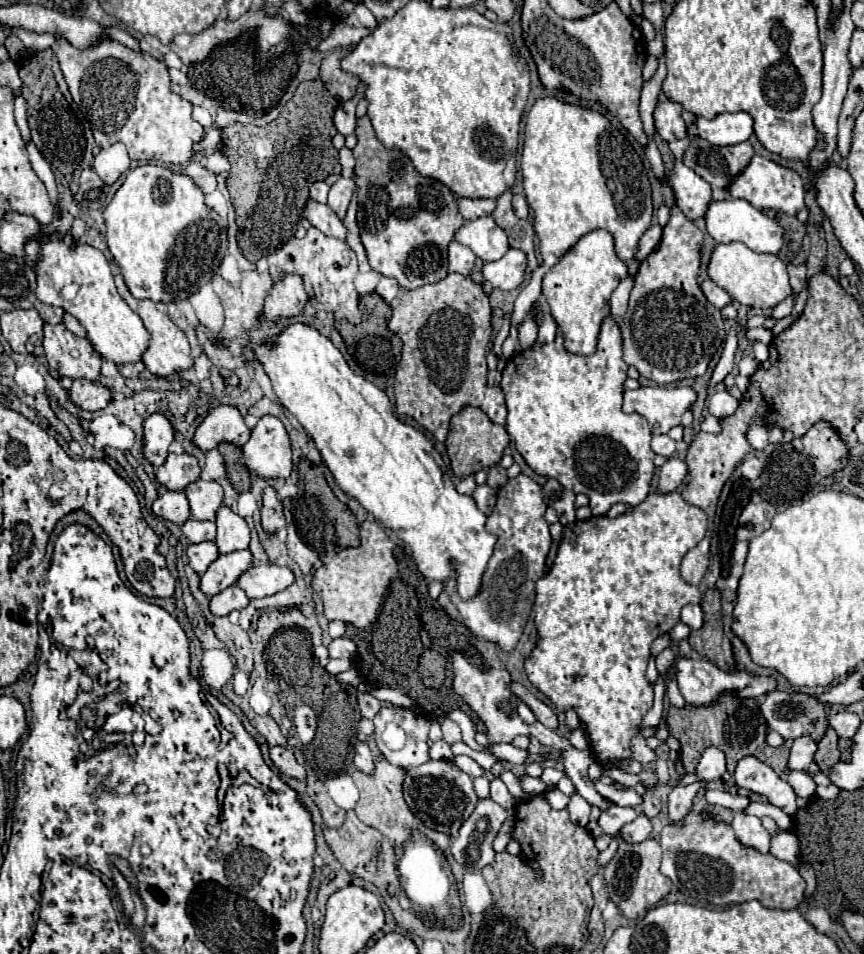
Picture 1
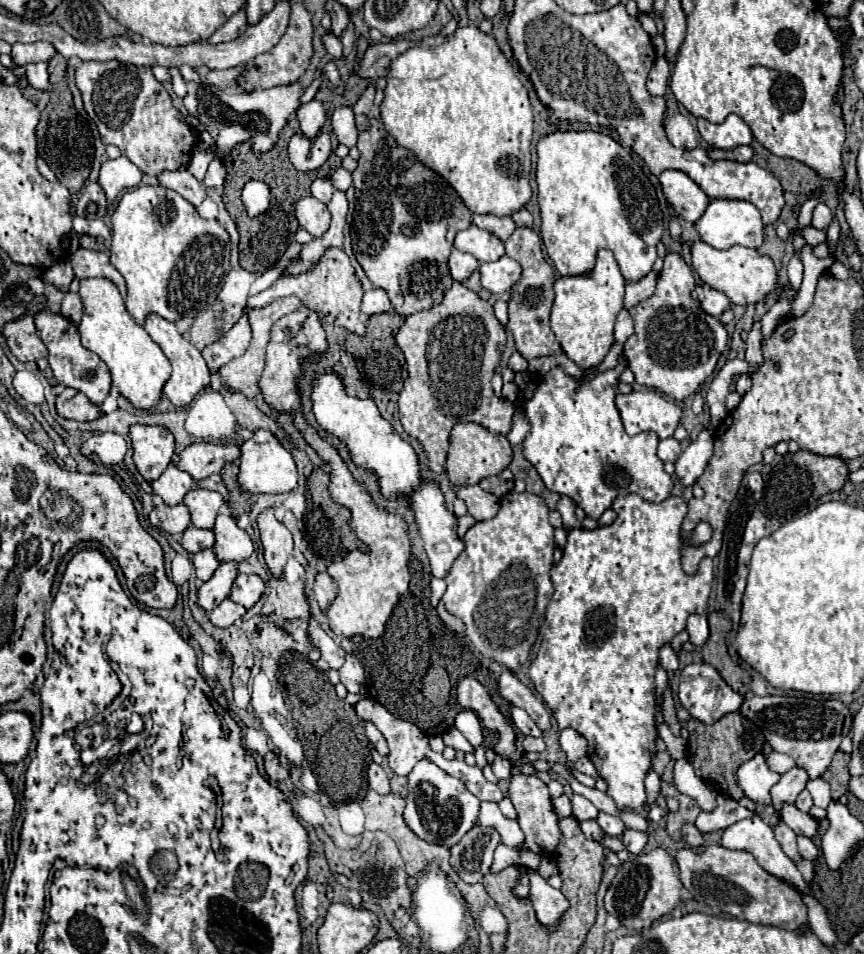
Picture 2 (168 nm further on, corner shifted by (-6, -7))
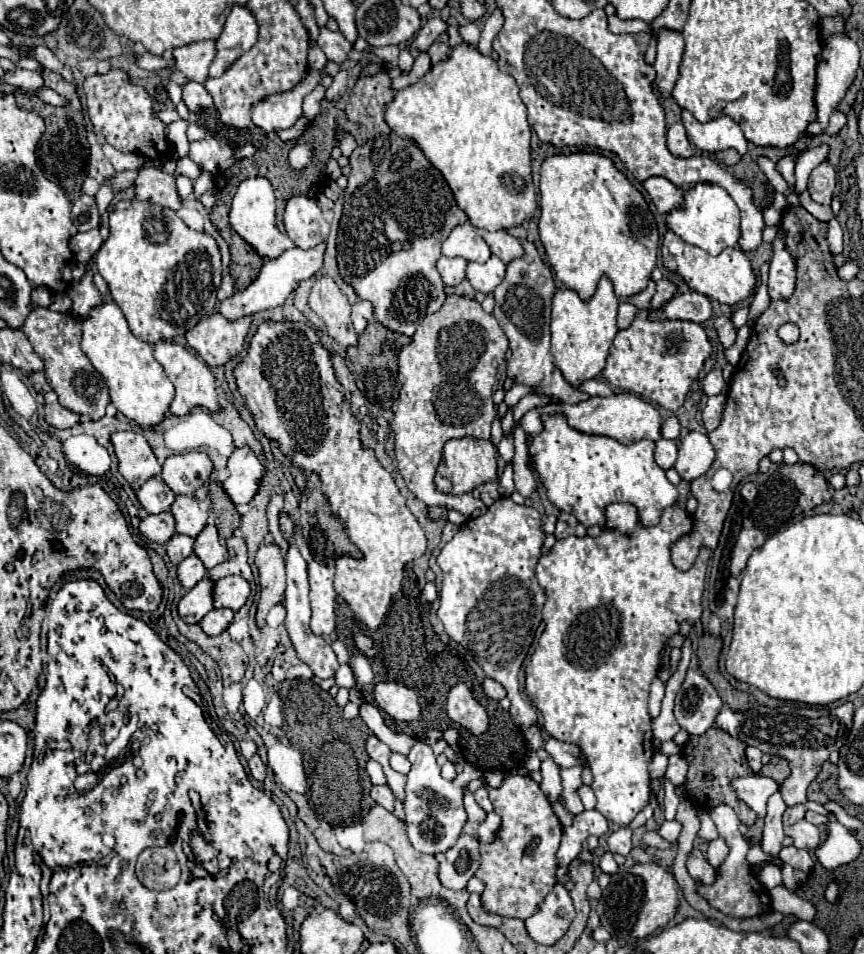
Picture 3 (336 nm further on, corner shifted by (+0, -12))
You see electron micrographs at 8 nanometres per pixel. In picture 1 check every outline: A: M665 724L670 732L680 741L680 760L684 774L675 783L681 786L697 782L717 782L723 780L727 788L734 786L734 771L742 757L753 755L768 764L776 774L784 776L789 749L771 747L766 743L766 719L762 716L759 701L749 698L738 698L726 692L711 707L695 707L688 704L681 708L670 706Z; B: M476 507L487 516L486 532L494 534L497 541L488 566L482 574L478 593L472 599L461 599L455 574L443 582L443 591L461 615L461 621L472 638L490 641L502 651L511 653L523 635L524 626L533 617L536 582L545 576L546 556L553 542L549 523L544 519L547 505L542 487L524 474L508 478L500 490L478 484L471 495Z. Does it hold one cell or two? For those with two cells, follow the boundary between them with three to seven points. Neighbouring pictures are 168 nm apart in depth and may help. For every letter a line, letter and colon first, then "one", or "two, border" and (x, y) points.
A: two, border (684, 772), (694, 769), (708, 746), (715, 746), (724, 756), (722, 778)
B: two, border (497, 490), (496, 502), (489, 516)

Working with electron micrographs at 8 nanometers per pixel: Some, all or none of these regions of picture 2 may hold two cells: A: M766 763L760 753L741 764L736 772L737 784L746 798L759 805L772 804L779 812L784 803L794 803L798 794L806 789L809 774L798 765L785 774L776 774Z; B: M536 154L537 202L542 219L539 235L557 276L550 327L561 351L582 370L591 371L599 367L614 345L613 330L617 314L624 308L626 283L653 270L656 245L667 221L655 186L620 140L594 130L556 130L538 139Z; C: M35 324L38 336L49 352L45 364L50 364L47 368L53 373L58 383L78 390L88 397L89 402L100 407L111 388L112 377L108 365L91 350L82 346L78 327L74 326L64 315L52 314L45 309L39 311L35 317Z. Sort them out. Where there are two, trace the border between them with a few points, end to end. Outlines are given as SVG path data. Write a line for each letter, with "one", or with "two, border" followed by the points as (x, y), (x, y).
A: two, border (781, 775), (769, 789), (771, 803)
B: two, border (557, 276), (588, 271), (596, 253), (606, 247), (627, 281)
C: one

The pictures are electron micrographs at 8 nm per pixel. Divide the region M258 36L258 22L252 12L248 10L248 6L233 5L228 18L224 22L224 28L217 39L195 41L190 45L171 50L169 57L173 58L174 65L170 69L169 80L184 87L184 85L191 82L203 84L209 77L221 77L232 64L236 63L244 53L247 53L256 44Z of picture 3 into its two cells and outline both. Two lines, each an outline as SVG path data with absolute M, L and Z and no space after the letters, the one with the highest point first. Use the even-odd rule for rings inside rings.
M231 6L219 37L215 39L216 56L209 68L209 77L218 78L256 44L258 22L248 6Z
M202 40L177 47L171 50L169 57L173 58L169 80L177 85L187 83L204 83L209 79L209 68L216 56L215 40Z

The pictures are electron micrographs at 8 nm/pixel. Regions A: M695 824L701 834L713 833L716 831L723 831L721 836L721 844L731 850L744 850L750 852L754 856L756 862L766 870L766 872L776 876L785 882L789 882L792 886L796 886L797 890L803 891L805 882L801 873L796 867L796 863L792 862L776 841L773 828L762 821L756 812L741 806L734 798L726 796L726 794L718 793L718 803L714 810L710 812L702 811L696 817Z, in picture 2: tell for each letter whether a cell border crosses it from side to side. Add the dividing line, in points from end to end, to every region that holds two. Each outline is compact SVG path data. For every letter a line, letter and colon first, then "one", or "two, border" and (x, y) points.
A: two, border (756, 816), (751, 815), (739, 819), (722, 830)

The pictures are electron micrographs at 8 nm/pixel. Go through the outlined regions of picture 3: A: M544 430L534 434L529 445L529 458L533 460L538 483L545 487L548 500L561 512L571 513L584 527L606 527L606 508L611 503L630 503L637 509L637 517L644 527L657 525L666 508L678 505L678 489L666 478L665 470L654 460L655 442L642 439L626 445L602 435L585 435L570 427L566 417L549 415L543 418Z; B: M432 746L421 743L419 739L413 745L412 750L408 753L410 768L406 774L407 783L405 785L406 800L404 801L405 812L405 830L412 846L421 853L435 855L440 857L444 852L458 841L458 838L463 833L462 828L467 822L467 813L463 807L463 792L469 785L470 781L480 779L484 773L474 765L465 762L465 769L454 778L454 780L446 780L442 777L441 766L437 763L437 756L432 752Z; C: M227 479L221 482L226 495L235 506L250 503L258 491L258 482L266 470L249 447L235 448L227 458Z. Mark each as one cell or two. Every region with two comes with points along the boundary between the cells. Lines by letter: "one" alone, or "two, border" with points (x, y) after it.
A: one
B: one
C: one

